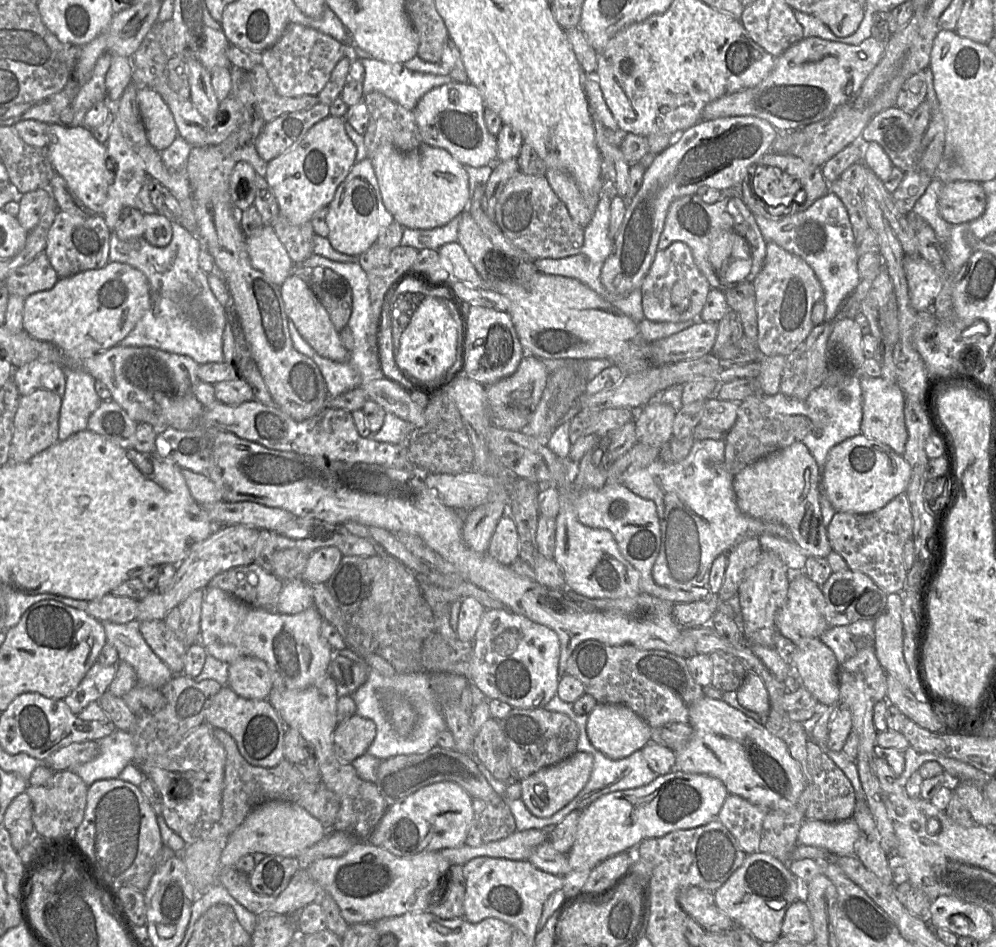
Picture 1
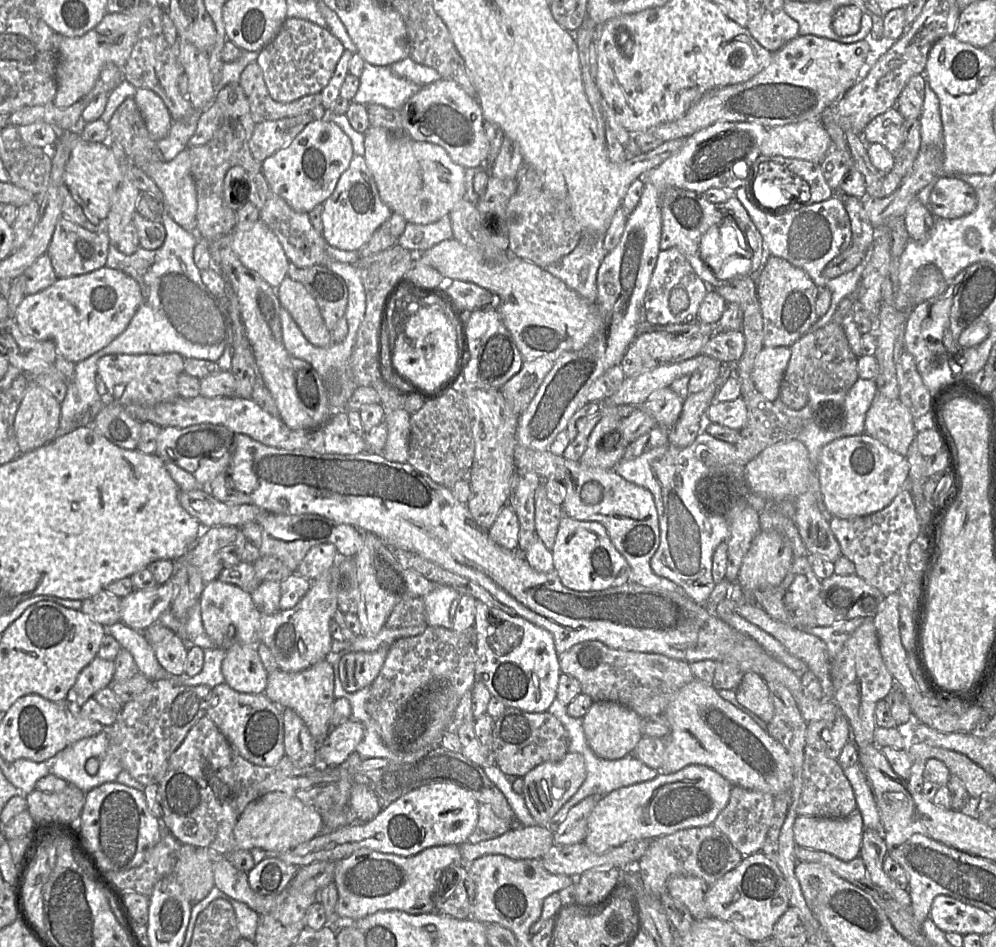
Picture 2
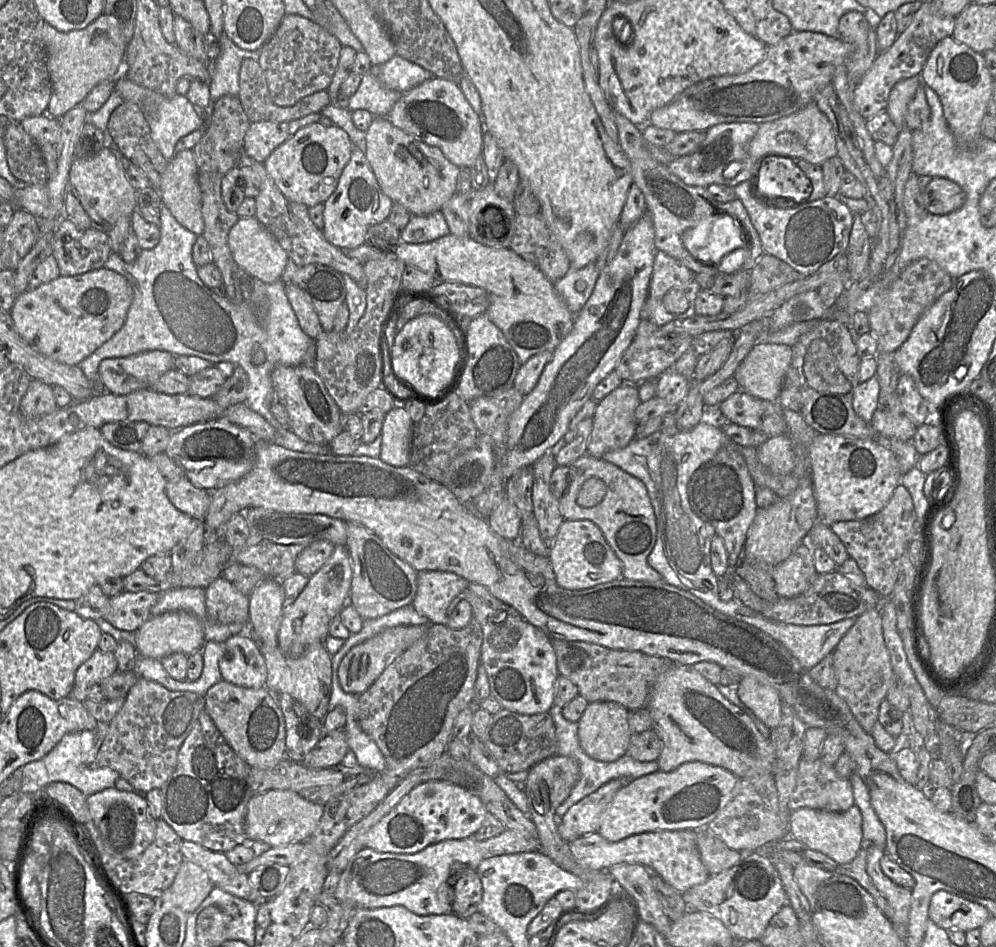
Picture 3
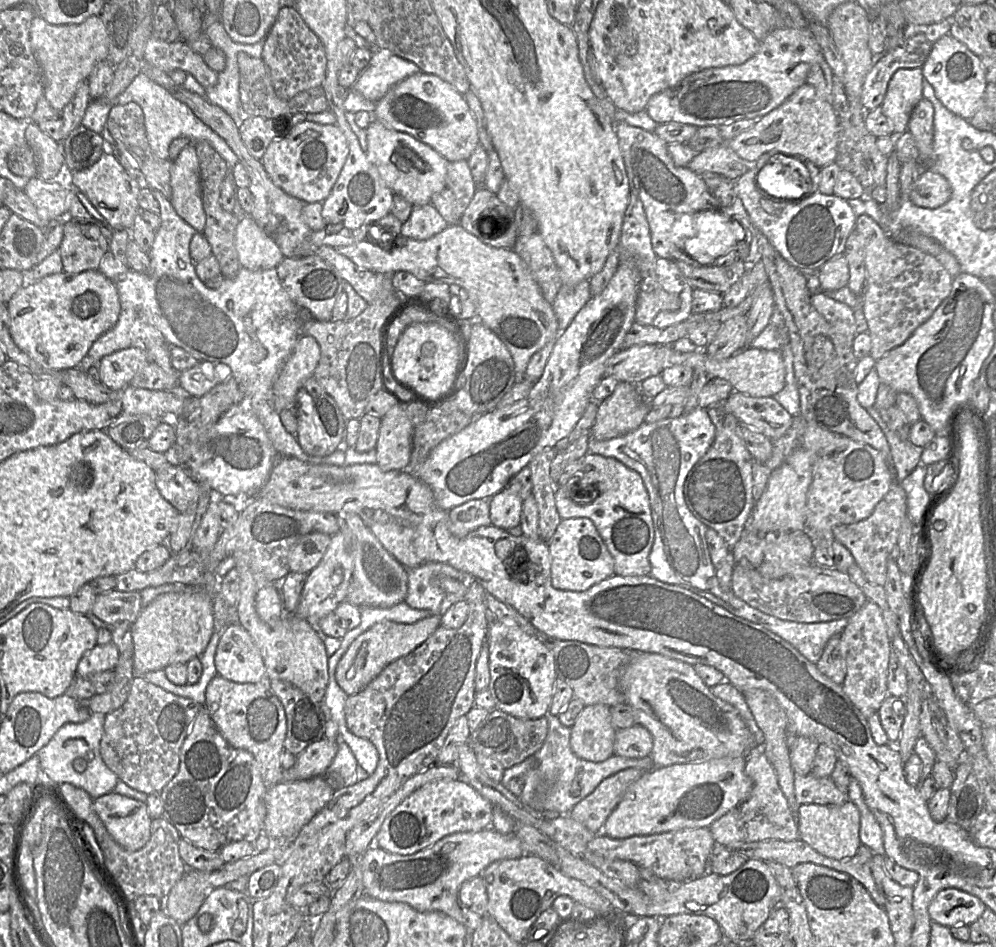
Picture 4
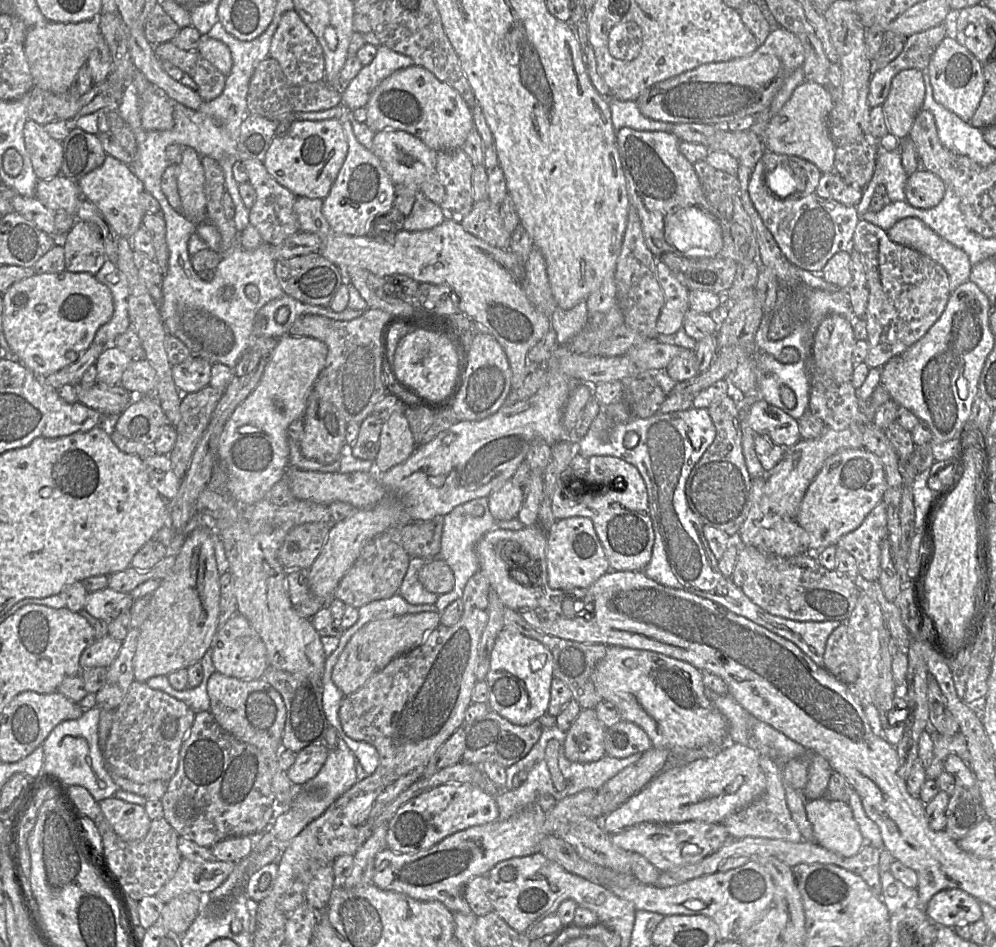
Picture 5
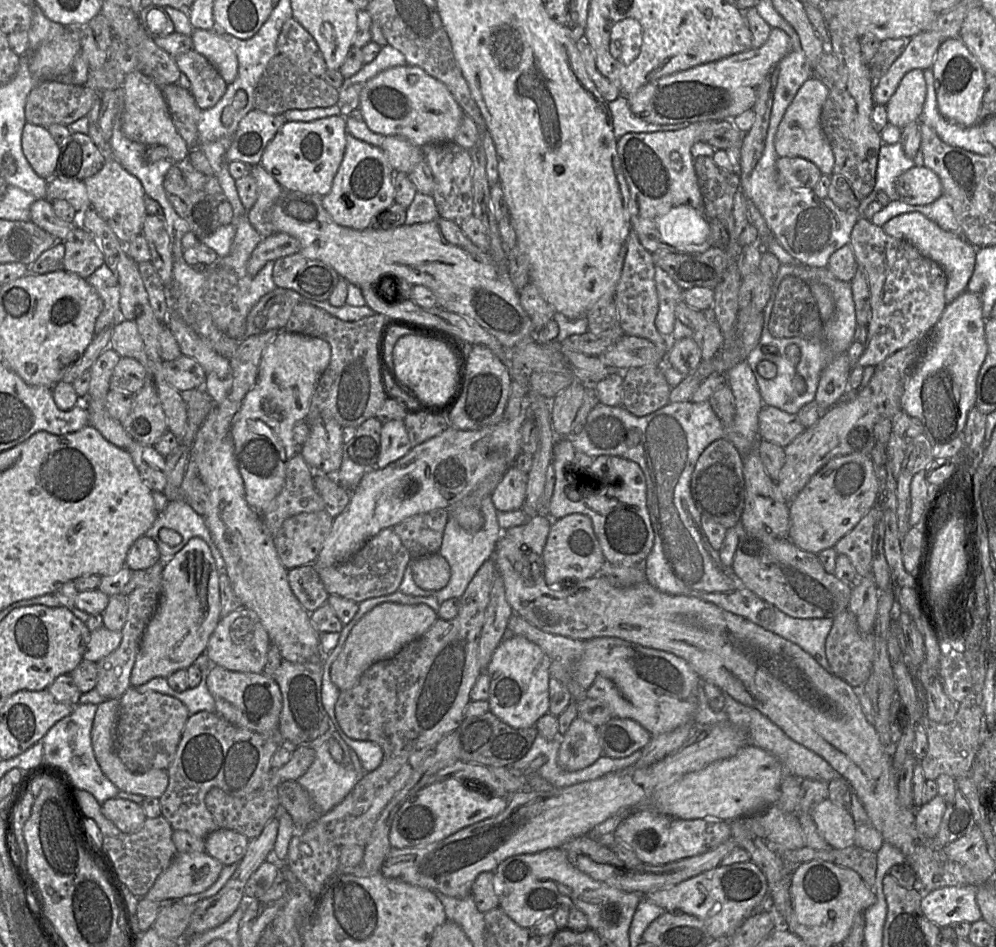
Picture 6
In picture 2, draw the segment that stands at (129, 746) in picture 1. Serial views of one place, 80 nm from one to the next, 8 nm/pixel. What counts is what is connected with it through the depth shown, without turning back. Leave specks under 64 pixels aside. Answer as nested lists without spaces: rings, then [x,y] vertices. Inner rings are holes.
[[[106,730],[68,745],[49,762],[50,773],[65,780],[68,784],[77,786],[84,793],[104,783],[115,782],[122,770],[121,762],[116,758],[116,747],[110,744]],[[89,758],[97,758],[99,760],[99,769],[95,775],[90,775],[86,772],[85,764]]]

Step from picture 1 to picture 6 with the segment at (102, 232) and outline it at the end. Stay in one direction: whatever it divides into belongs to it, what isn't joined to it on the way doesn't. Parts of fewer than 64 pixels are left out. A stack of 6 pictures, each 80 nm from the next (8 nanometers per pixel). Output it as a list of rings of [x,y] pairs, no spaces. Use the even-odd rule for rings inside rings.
[[[76,224],[72,234],[63,242],[64,267],[83,279],[92,275],[104,264],[104,255],[98,241],[83,227]]]

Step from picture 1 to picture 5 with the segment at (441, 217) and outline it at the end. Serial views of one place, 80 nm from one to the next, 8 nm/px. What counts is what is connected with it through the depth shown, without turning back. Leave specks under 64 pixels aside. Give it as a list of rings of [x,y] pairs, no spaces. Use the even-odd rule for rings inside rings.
[[[405,131],[375,132],[371,152],[379,159],[393,184],[419,189],[424,180],[435,175],[436,152],[428,148],[420,139]]]

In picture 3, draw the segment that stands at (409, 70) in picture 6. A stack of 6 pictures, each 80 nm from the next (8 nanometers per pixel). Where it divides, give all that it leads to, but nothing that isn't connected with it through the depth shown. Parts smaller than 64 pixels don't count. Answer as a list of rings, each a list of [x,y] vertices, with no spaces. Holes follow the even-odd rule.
[[[433,77],[401,94],[387,118],[395,127],[439,148],[459,168],[470,168],[482,154],[482,117],[473,110],[459,85],[452,81]]]

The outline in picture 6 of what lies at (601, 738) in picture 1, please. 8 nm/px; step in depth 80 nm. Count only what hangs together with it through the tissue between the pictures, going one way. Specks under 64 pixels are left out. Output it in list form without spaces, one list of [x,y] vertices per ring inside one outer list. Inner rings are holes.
[[[576,717],[562,736],[558,765],[565,771],[576,771],[592,765],[603,755],[597,727]]]

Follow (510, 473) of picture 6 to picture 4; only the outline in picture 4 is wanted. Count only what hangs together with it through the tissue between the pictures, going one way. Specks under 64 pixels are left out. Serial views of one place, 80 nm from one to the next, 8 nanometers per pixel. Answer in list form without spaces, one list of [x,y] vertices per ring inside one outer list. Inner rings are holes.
[[[509,487],[489,499],[489,516],[495,527],[509,530],[520,525],[523,500]]]

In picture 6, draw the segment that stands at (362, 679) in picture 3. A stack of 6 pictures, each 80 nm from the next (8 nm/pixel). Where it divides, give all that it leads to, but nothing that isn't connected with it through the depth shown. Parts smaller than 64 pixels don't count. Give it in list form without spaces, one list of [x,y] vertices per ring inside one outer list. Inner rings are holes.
[[[385,602],[374,607],[352,628],[340,654],[332,663],[332,682],[340,691],[353,688],[371,665],[396,655],[405,645],[421,637],[437,619],[437,614],[425,604]]]

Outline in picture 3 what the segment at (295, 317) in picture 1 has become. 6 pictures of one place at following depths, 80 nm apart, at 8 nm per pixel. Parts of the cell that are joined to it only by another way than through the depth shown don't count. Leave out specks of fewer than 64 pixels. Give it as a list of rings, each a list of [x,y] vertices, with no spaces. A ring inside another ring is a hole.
[[[285,284],[285,293],[301,329],[311,339],[316,340],[323,329],[310,296],[294,284]]]

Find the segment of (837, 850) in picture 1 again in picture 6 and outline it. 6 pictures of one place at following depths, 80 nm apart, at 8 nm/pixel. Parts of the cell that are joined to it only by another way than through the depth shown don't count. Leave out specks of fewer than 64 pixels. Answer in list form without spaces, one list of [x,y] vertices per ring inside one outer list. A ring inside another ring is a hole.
[[[827,798],[815,806],[810,814],[817,831],[831,848],[855,846],[856,823],[849,810]]]

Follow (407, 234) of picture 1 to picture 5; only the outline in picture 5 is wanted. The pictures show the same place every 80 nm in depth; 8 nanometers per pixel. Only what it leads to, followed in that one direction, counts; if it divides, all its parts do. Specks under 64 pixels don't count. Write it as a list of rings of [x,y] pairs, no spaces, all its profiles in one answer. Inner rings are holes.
[[[417,193],[410,214],[405,218],[403,230],[417,232],[432,229],[445,220],[439,205]]]

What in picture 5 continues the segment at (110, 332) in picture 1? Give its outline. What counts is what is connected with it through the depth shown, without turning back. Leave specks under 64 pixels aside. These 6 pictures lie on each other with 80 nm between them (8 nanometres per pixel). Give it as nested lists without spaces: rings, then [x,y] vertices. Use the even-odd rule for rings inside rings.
[[[62,271],[41,275],[28,275],[11,285],[2,295],[3,332],[14,358],[44,378],[60,371],[76,361],[90,347],[98,329],[107,323],[114,311],[113,298],[109,288],[89,273]]]

